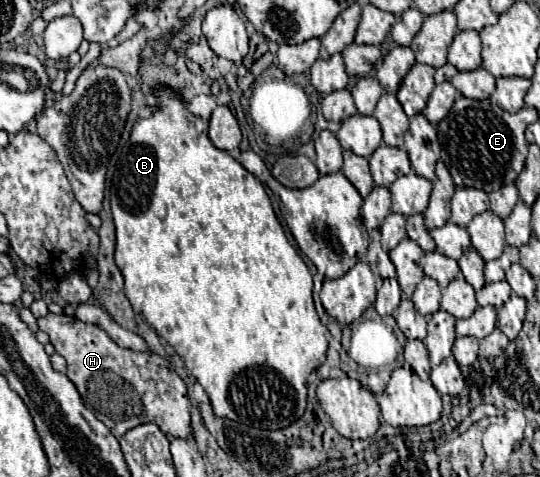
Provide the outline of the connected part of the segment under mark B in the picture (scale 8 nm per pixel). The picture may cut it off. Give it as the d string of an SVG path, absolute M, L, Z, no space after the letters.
M161 89L157 93L159 107L153 113L153 117L137 121L131 139L125 145L117 171L113 175L111 183L111 211L115 219L115 229L117 229L117 241L115 241L115 263L121 269L125 277L125 295L131 301L131 307L139 315L145 317L145 321L159 333L163 341L167 341L175 353L179 353L185 361L185 367L191 371L191 375L203 385L203 389L209 395L213 413L221 419L229 419L235 423L243 423L247 427L255 429L283 429L295 423L307 407L307 377L325 363L325 353L327 353L328 343L331 334L327 327L323 325L321 319L317 317L315 307L313 307L313 279L311 271L301 259L301 255L293 249L293 245L287 241L271 201L265 193L265 187L259 179L255 179L241 163L237 163L227 151L221 151L213 147L211 139L207 137L207 121L195 117L193 113L187 111L183 105L181 97L171 91L171 89Z

